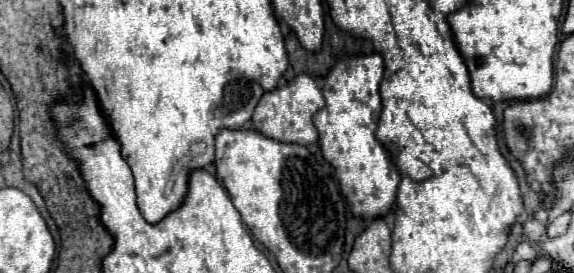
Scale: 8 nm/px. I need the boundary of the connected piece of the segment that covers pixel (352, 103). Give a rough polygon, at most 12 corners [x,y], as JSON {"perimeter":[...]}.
{"perimeter":[[380,55],[340,59],[314,115],[354,217],[380,219],[400,173],[374,137]]}

